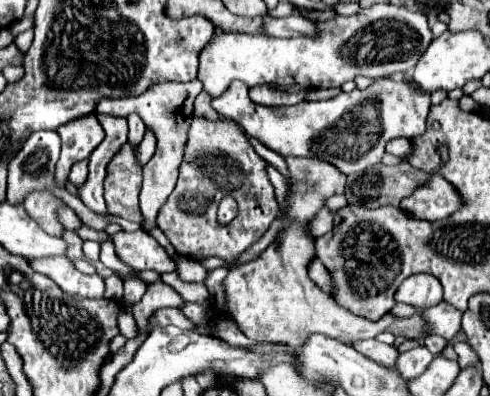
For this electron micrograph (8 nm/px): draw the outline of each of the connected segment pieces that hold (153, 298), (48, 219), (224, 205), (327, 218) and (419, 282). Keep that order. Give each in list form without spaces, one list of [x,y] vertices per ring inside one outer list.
[[[163,281],[149,283],[147,293],[143,295],[143,299],[133,305],[133,315],[137,315],[137,327],[145,329],[147,327],[147,319],[151,317],[151,313],[155,309],[161,309],[161,307],[181,307],[183,303],[185,303],[183,297],[173,287],[165,285]]]
[[[31,193],[25,203],[23,203],[25,211],[31,215],[31,219],[35,219],[35,223],[49,235],[53,237],[61,237],[65,233],[57,211],[65,207],[65,203],[61,199],[57,199],[51,193]]]
[[[225,197],[219,205],[219,213],[217,213],[217,221],[221,225],[227,225],[229,221],[233,221],[233,217],[237,217],[237,201],[233,197]]]
[[[323,207],[323,209],[315,215],[315,219],[313,219],[313,223],[311,223],[311,233],[313,233],[315,237],[319,237],[319,235],[329,233],[331,227],[333,227],[333,211]]]
[[[417,273],[401,283],[395,299],[415,305],[419,311],[423,311],[425,307],[437,305],[443,299],[443,289],[437,277],[433,277],[431,273]]]

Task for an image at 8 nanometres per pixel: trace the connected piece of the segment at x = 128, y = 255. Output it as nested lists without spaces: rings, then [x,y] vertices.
[[[121,231],[117,235],[111,235],[111,239],[115,245],[117,257],[137,271],[143,271],[143,269],[153,269],[157,273],[177,271],[175,261],[145,231],[133,231],[133,233]]]

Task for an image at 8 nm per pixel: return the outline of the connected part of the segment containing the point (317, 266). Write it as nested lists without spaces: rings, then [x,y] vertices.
[[[315,259],[315,261],[309,265],[309,275],[311,275],[311,279],[321,287],[321,291],[325,291],[327,295],[333,297],[333,281],[329,281],[329,271],[325,269],[325,265],[319,263],[319,259]]]

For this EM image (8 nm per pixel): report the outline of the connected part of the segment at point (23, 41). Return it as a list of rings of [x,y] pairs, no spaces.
[[[30,28],[22,33],[20,33],[14,40],[15,44],[23,53],[26,53],[32,44],[34,38],[34,30]]]

